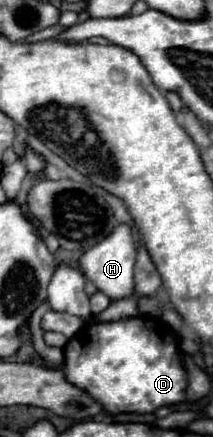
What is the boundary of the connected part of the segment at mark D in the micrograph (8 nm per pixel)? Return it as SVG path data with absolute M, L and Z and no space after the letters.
M129 317L121 321L89 321L83 329L65 345L63 375L69 383L89 393L107 413L153 413L165 405L177 405L185 401L187 369L183 363L183 351L179 347L177 333L161 319L155 317Z

